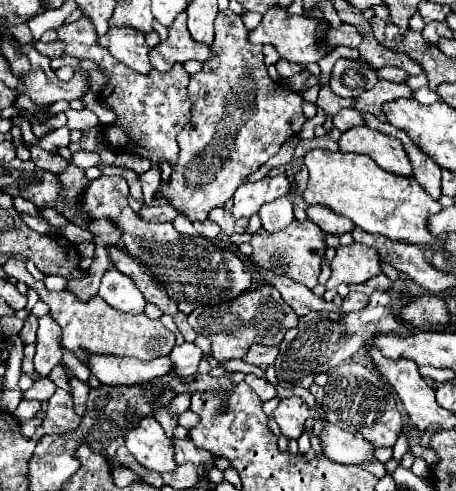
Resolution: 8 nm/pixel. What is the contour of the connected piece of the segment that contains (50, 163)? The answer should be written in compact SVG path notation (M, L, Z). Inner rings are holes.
M31 145L29 151L31 151L33 163L35 163L39 169L43 169L43 171L59 173L59 171L63 171L63 169L67 167L67 163L65 163L65 159L63 159L61 155L51 155L49 151L43 151L39 145Z

